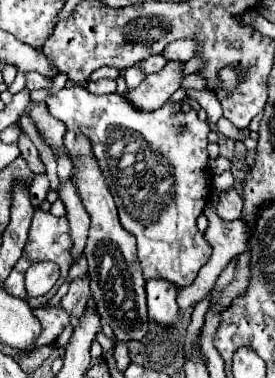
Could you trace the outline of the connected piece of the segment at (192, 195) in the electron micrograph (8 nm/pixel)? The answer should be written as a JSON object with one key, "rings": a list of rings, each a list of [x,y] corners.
{"rings":[[[74,85],[64,87],[46,97],[48,111],[66,123],[68,129],[82,131],[90,137],[94,155],[106,177],[106,183],[114,195],[120,223],[138,239],[138,259],[142,263],[144,279],[168,279],[178,289],[194,283],[200,267],[210,259],[212,247],[206,243],[204,235],[196,229],[196,219],[202,213],[210,195],[208,177],[208,133],[206,121],[196,117],[196,111],[176,113],[172,117],[172,107],[164,105],[152,113],[136,111],[122,95],[92,95],[86,87]]]}

